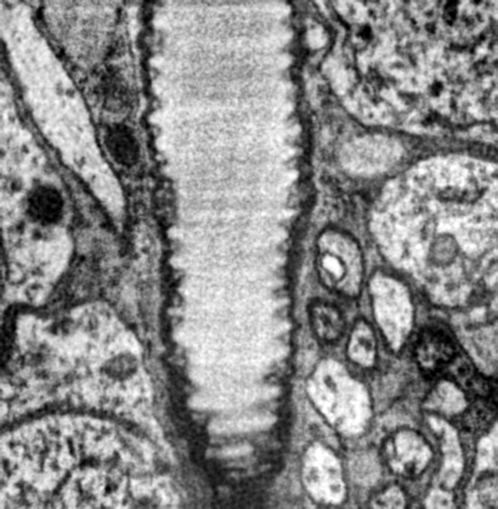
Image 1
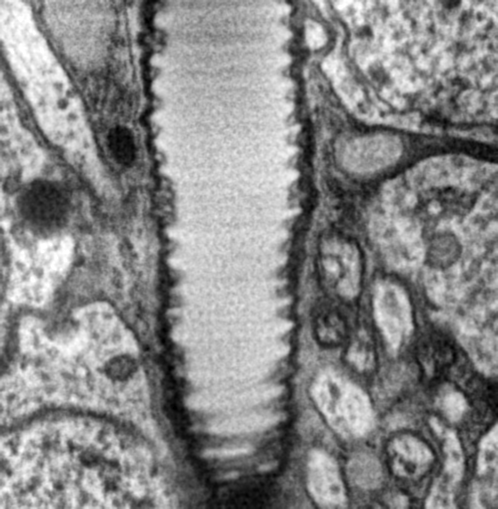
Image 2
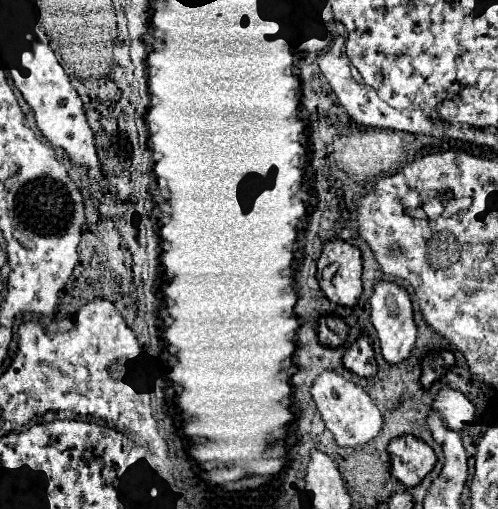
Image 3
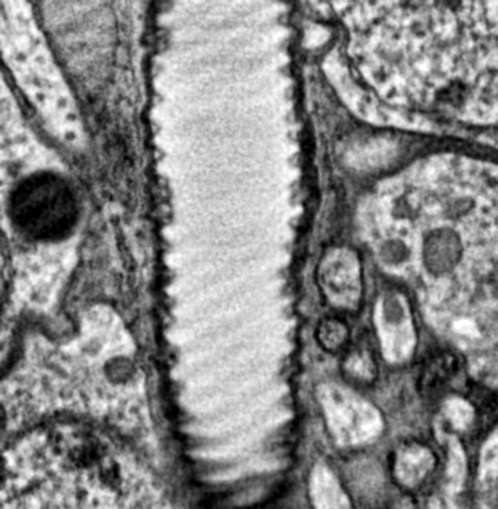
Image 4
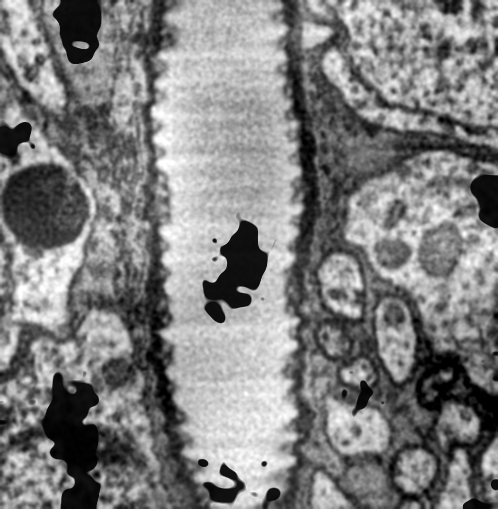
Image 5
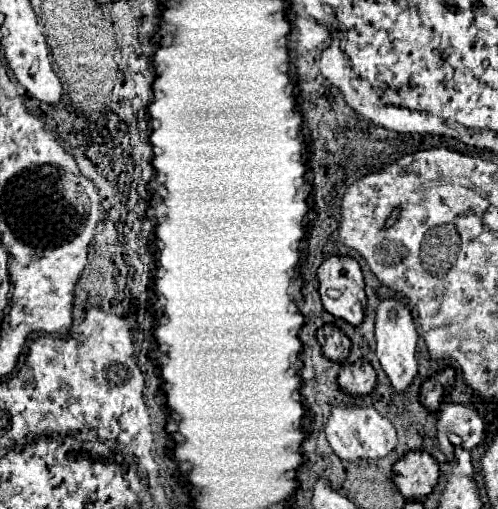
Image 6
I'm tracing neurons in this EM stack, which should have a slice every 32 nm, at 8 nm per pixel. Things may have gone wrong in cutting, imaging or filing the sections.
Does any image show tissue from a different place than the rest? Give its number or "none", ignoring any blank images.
none

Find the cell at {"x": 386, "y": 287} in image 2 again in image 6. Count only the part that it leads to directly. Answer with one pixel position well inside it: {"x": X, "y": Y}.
{"x": 397, "y": 339}

